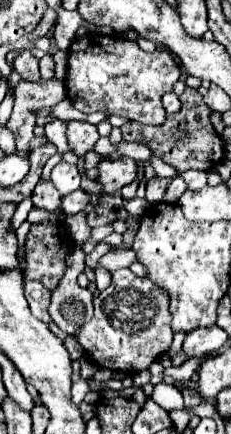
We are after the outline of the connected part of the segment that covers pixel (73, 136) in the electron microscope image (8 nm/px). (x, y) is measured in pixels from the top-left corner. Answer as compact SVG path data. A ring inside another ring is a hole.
M67 122L67 142L71 146L71 152L77 156L85 156L85 152L93 150L93 144L97 142L97 126L89 122Z

